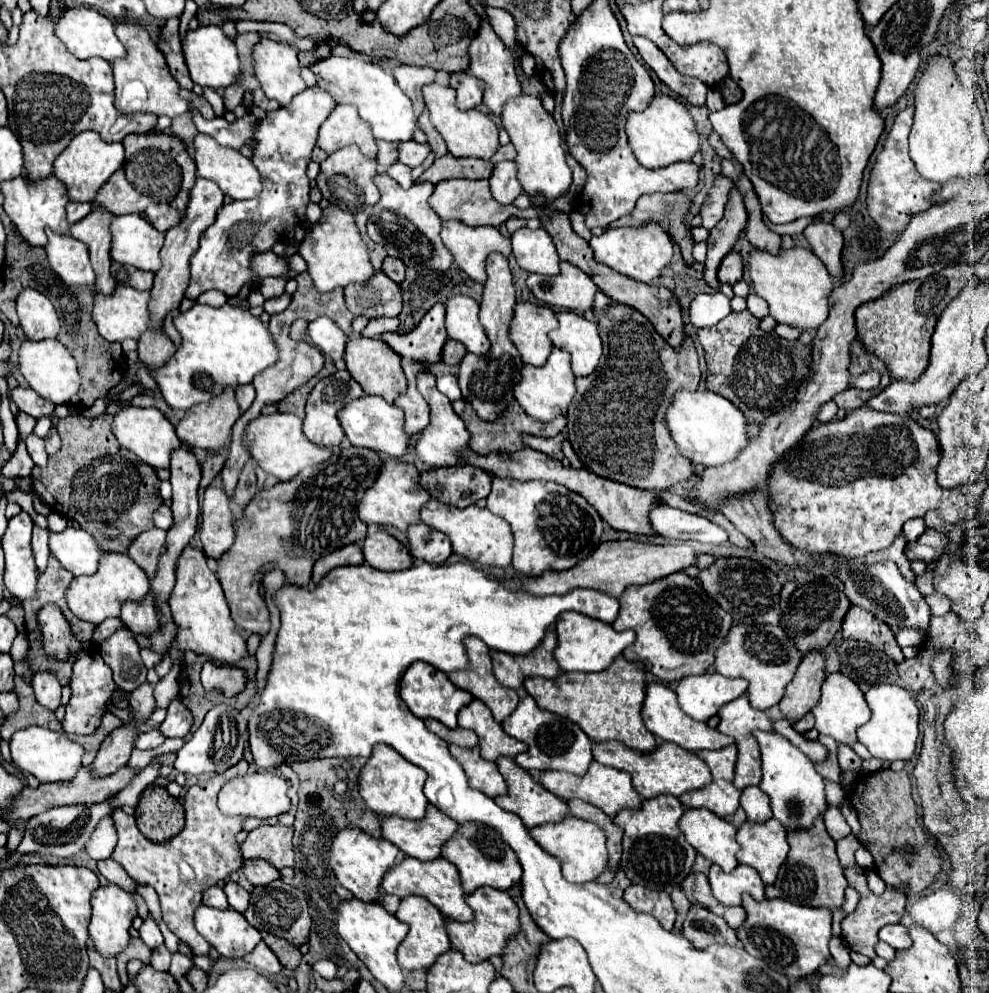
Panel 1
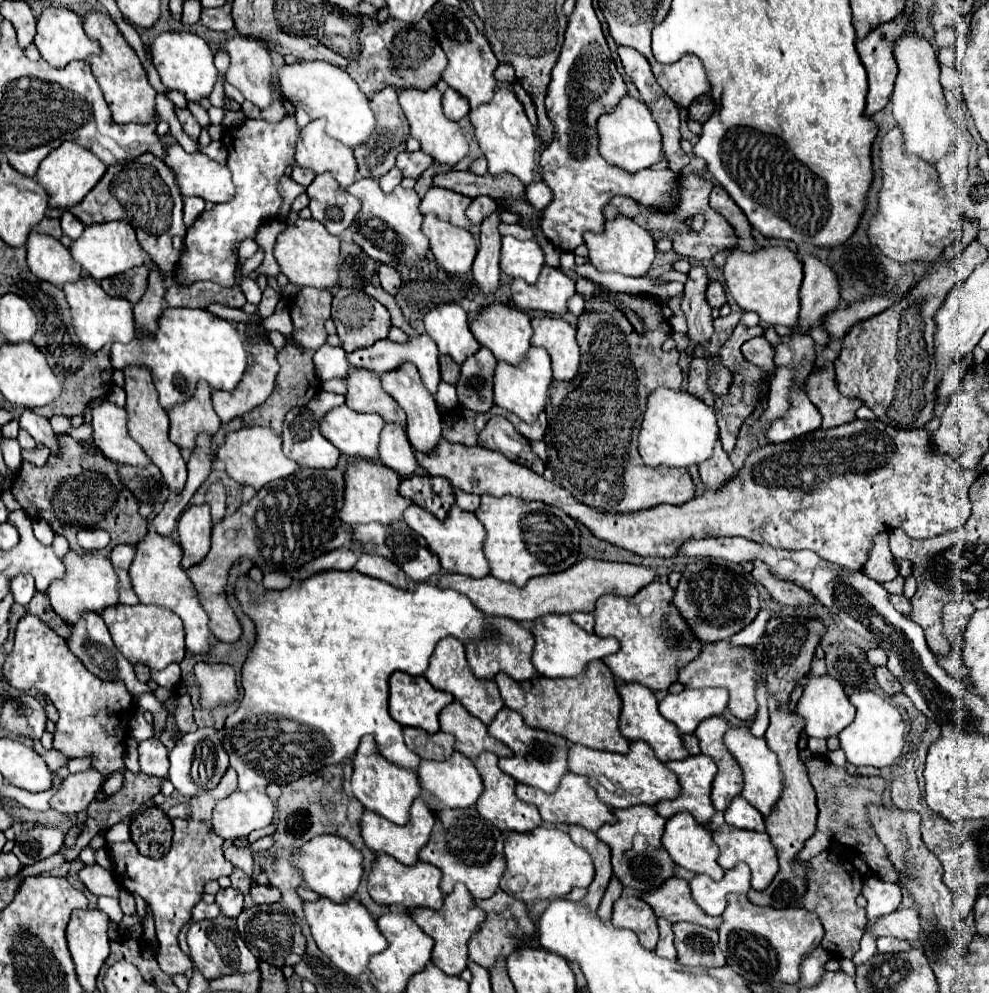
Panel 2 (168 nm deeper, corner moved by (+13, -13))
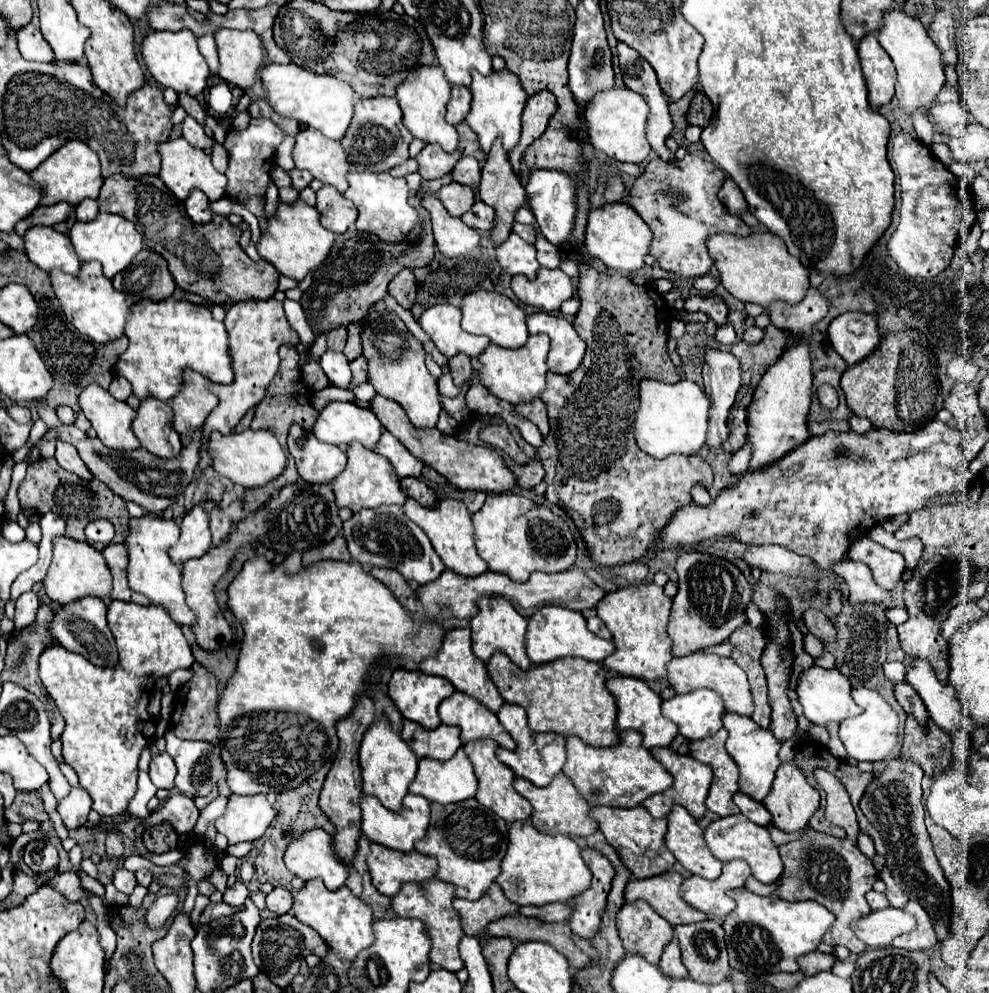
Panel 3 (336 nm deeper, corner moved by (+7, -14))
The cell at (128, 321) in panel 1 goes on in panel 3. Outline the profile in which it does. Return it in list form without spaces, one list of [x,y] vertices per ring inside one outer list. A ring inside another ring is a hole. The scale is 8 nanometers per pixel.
[[[97,260],[83,262],[77,276],[65,274],[61,270],[51,270],[49,278],[67,320],[81,334],[89,336],[93,342],[99,342],[99,344],[117,340],[119,336],[125,334],[125,320],[129,316],[129,304],[125,296],[113,288],[111,280],[101,272],[101,264]]]

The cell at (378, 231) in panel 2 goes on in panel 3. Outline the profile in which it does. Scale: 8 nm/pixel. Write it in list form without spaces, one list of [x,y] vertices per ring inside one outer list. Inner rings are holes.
[[[349,172],[347,174],[349,188],[343,194],[347,200],[357,204],[359,218],[357,228],[369,234],[377,234],[385,242],[399,242],[403,236],[417,224],[417,212],[409,206],[409,188],[405,178],[393,178],[389,172],[373,174],[373,172]]]

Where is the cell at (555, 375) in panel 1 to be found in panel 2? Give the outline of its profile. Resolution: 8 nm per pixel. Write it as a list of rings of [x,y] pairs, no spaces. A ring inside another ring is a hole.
[[[531,347],[531,351],[527,353],[527,359],[523,361],[523,367],[511,367],[509,363],[503,363],[503,361],[497,363],[495,405],[515,413],[525,423],[533,423],[537,419],[537,415],[545,409],[551,383],[553,383],[551,359],[549,359],[547,351],[541,347]]]

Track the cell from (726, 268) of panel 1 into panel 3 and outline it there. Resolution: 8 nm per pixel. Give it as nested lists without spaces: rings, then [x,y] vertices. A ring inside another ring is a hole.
[[[689,296],[685,302],[687,312],[705,312],[717,326],[727,324],[727,306],[721,298],[715,296]]]

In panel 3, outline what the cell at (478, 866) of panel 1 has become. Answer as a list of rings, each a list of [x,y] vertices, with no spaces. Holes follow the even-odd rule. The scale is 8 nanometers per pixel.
[[[475,798],[447,804],[447,806],[431,804],[431,820],[429,820],[427,834],[415,842],[415,850],[421,854],[429,854],[429,856],[437,858],[439,866],[437,866],[435,876],[443,882],[453,884],[457,898],[477,900],[485,894],[485,888],[489,888],[489,884],[493,884],[501,872],[501,860],[507,852],[507,822],[503,818],[495,816],[495,812],[479,806],[479,802]]]

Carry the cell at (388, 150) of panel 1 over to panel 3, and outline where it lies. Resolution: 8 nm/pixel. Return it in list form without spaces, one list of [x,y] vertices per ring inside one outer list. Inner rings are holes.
[[[369,98],[357,100],[355,114],[351,120],[345,138],[341,140],[343,150],[347,152],[347,162],[357,172],[385,172],[397,164],[403,164],[409,158],[409,142],[413,140],[411,132],[405,130],[401,120],[401,108],[395,98]]]

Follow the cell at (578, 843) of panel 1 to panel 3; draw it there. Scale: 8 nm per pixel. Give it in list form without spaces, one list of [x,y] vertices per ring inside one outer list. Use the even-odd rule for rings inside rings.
[[[527,820],[511,824],[509,848],[501,864],[501,874],[495,878],[511,902],[519,906],[567,902],[569,898],[581,894],[581,890],[589,888],[589,880],[589,868],[581,858],[581,850],[569,836],[539,834]]]

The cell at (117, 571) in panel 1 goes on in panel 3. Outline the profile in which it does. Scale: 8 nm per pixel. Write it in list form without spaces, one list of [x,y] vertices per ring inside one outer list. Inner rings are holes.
[[[55,536],[53,538],[53,560],[49,566],[47,576],[43,578],[43,588],[51,600],[57,604],[67,604],[83,596],[97,596],[107,600],[109,588],[111,588],[111,576],[109,568],[105,564],[105,558],[99,550],[89,546],[87,542],[71,540],[67,536]]]

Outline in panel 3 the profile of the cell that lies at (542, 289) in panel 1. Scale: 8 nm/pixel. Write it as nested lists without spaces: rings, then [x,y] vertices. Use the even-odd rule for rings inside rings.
[[[539,268],[537,278],[531,282],[525,276],[513,276],[511,280],[513,294],[529,306],[553,312],[559,310],[561,302],[573,296],[571,278],[559,268]]]

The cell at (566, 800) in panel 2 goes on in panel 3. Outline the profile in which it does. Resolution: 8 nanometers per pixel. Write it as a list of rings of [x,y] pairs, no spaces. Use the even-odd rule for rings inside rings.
[[[557,774],[549,786],[537,788],[525,778],[515,778],[513,780],[515,790],[525,796],[533,804],[533,812],[529,822],[533,824],[535,830],[545,834],[545,826],[549,834],[567,834],[567,836],[591,836],[597,832],[597,822],[589,818],[589,804],[577,796],[577,790],[573,788],[571,780],[565,774]]]

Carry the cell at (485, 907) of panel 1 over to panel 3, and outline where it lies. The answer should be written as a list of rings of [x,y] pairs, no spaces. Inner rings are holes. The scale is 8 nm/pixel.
[[[437,878],[425,880],[421,884],[403,884],[401,892],[397,892],[397,896],[391,898],[391,908],[397,916],[401,918],[417,918],[423,922],[429,938],[431,938],[431,952],[429,952],[429,960],[439,966],[445,968],[449,972],[457,972],[463,968],[461,956],[459,956],[459,940],[463,938],[463,928],[461,928],[461,920],[453,908],[453,884],[441,882]]]

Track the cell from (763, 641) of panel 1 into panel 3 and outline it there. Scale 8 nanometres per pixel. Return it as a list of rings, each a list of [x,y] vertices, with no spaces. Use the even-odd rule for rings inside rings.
[[[701,652],[689,654],[685,658],[673,658],[667,664],[667,682],[677,694],[687,694],[699,688],[709,688],[723,698],[723,706],[727,712],[735,712],[741,716],[753,714],[753,700],[751,700],[747,676],[731,658],[723,658],[717,654],[701,654]]]

